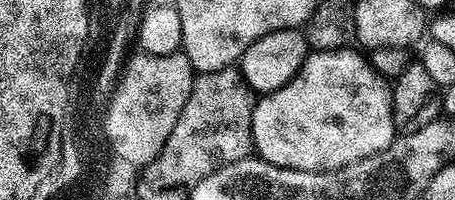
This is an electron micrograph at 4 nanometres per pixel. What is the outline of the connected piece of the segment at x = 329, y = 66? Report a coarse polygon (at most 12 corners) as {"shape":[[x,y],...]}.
{"shape":[[355,48],[308,53],[255,103],[263,161],[318,174],[395,141]]}

